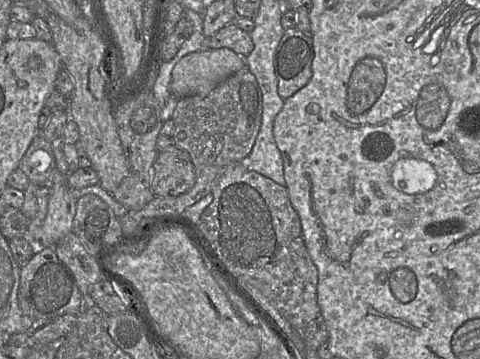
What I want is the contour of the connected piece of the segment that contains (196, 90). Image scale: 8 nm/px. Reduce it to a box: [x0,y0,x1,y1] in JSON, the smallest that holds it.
[170,49,246,99]

